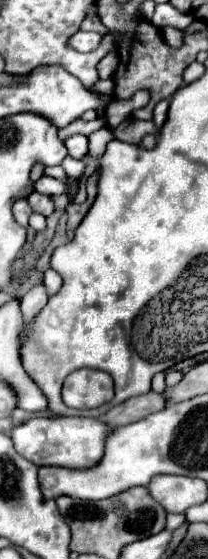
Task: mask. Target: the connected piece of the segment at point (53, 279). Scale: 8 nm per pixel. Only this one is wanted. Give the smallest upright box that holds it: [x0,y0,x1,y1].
[44,269,62,295]

